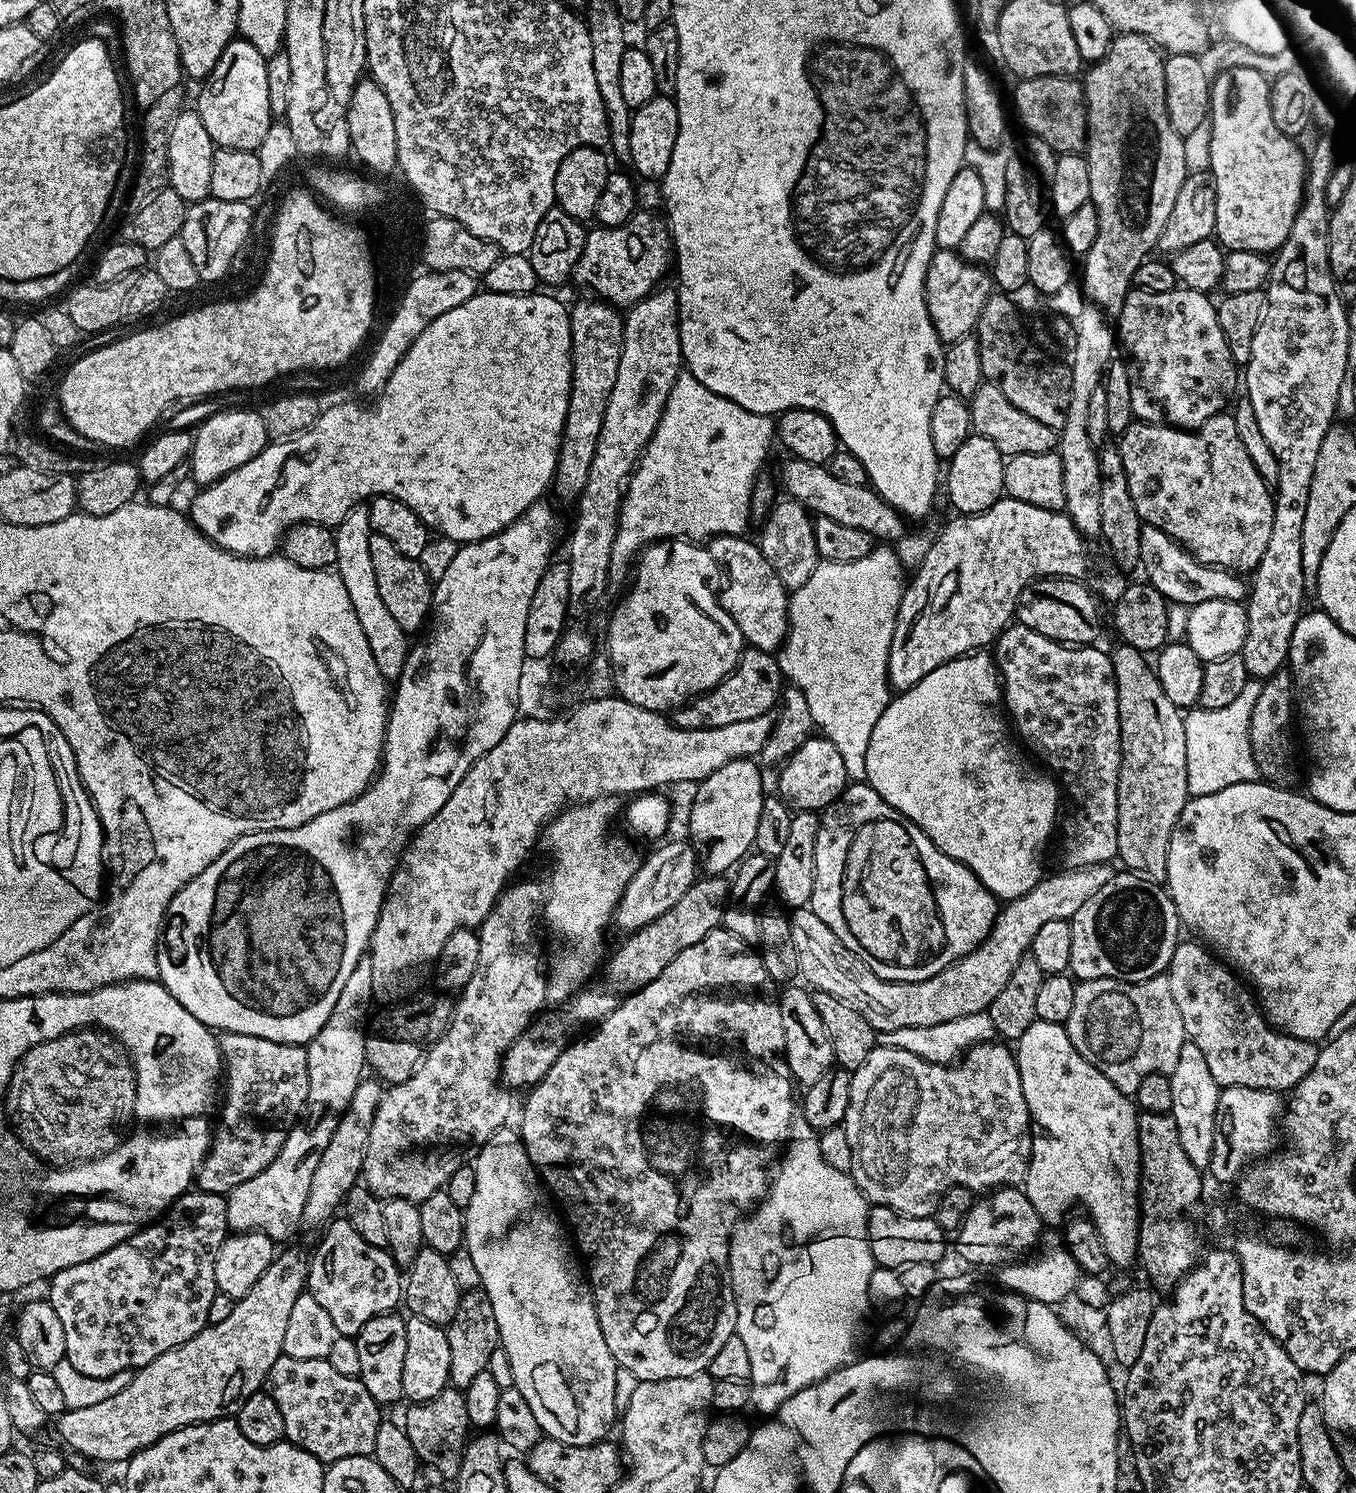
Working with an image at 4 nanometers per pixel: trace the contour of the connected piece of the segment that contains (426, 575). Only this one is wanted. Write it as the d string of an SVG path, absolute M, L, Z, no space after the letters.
M372 532L368 541L370 542L370 570L374 574L374 586L378 586L378 598L382 602L382 607L386 609L386 614L390 614L390 622L394 622L398 630L402 630L405 634L413 634L412 632L418 631L423 626L424 619L427 616L429 619L433 611L436 603L437 577L420 556L411 556L398 550L398 546L394 546L394 542L386 538L386 534Z

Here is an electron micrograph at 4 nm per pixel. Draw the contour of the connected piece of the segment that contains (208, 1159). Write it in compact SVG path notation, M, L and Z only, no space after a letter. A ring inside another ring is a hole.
M218 1028L211 1033L217 1055L224 1066L224 1097L216 1112L214 1124L210 1126L210 1137L206 1147L189 1177L187 1187L198 1196L231 1196L238 1186L254 1182L279 1157L288 1143L294 1129L300 1124L310 1098L310 1058L308 1044L297 1042L288 1044L284 1040L266 1038L249 1032L239 1032L233 1028Z

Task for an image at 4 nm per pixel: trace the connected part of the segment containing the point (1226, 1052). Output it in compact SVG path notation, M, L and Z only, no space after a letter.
M1181 938L1174 946L1166 975L1170 991L1174 993L1174 1002L1178 1002L1178 1014L1184 1023L1187 1039L1198 1042L1202 1058L1206 1058L1206 1070L1210 1070L1210 1078L1217 1089L1241 1088L1247 1092L1259 1092L1265 1098L1276 1096L1279 1092L1291 1092L1298 1082L1302 1082L1302 1078L1306 1078L1306 1074L1310 1074L1310 1066L1318 1062L1321 1041L1314 1036L1302 1036L1275 1027L1264 1015L1261 1005L1252 1001L1253 993L1241 983L1237 973L1226 966L1225 961L1211 947L1205 946L1199 939L1191 939Z

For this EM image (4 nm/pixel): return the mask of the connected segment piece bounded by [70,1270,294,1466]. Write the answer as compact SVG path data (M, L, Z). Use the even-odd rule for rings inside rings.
M269 1270L266 1273L262 1282L254 1286L252 1293L237 1303L234 1314L230 1314L226 1322L205 1326L186 1343L158 1354L143 1365L133 1375L130 1384L118 1394L88 1411L81 1411L75 1417L77 1420L72 1424L72 1431L70 1430L72 1440L98 1454L109 1465L127 1466L134 1458L138 1458L138 1454L154 1450L158 1442L162 1442L170 1434L181 1432L183 1428L227 1421L240 1405L263 1389L266 1374L270 1374L270 1366L274 1366L274 1362L284 1351L286 1321L290 1319L294 1287L292 1288L292 1280L286 1273L276 1271Z

